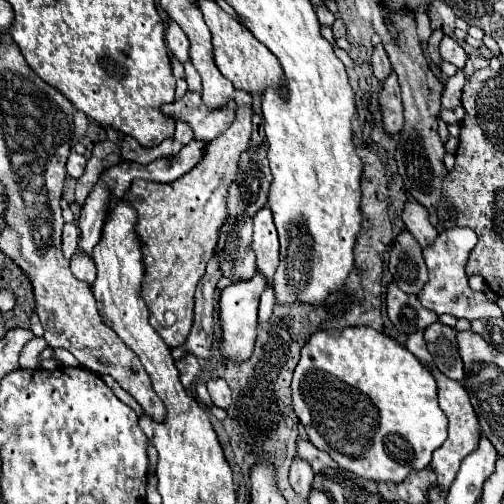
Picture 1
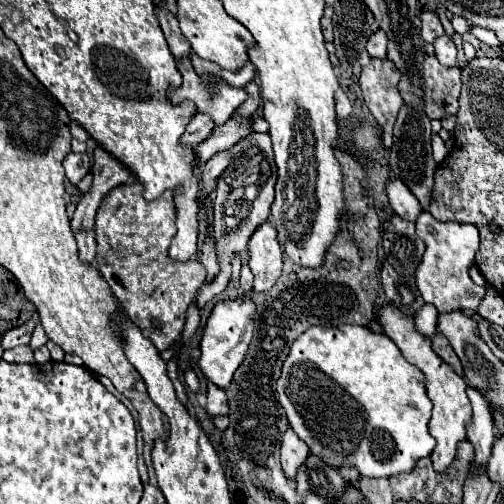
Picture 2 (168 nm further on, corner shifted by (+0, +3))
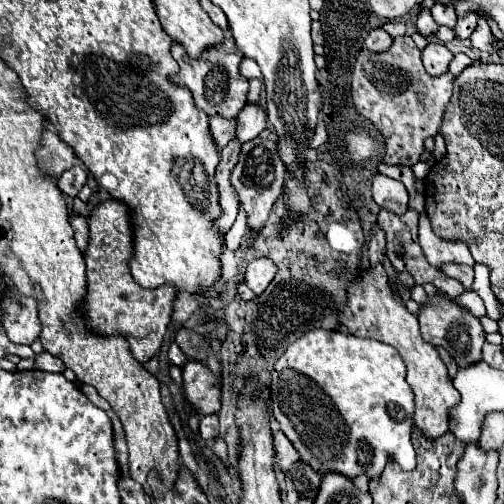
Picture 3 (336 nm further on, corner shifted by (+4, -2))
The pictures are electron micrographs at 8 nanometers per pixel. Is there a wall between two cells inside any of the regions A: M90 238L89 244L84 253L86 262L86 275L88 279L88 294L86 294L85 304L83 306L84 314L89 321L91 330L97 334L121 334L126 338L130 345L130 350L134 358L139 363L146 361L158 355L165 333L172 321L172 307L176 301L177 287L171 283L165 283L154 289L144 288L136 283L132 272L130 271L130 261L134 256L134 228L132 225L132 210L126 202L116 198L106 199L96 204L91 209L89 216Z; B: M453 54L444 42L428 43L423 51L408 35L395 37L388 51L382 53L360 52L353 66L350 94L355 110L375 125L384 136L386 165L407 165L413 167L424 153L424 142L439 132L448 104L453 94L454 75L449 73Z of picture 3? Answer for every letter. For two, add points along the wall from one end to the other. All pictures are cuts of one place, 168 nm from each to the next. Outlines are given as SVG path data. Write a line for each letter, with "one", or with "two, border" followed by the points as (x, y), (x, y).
A: one
B: two, border (421, 52), (421, 63), (431, 74), (438, 75), (448, 72)

